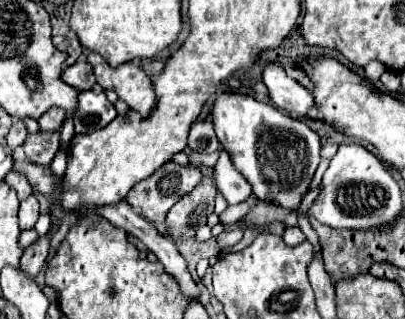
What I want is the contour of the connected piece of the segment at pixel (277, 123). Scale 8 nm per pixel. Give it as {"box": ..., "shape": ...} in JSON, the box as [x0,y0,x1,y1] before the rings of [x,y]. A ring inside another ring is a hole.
{"box":[211,93,319,211],"shape":[[[221,93],[211,117],[221,147],[231,155],[235,169],[249,181],[255,197],[289,211],[299,209],[319,165],[319,135],[277,107],[241,93]]]}

